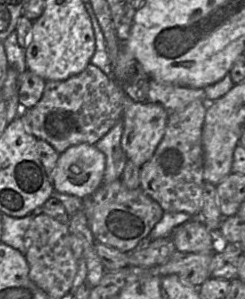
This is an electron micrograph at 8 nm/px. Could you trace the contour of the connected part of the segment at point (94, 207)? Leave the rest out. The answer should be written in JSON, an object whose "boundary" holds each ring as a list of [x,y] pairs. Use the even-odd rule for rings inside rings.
{"boundary":[[[121,181],[102,184],[92,195],[82,199],[83,211],[96,242],[123,253],[132,252],[146,238],[165,213],[162,207],[139,187],[128,189]]]}

